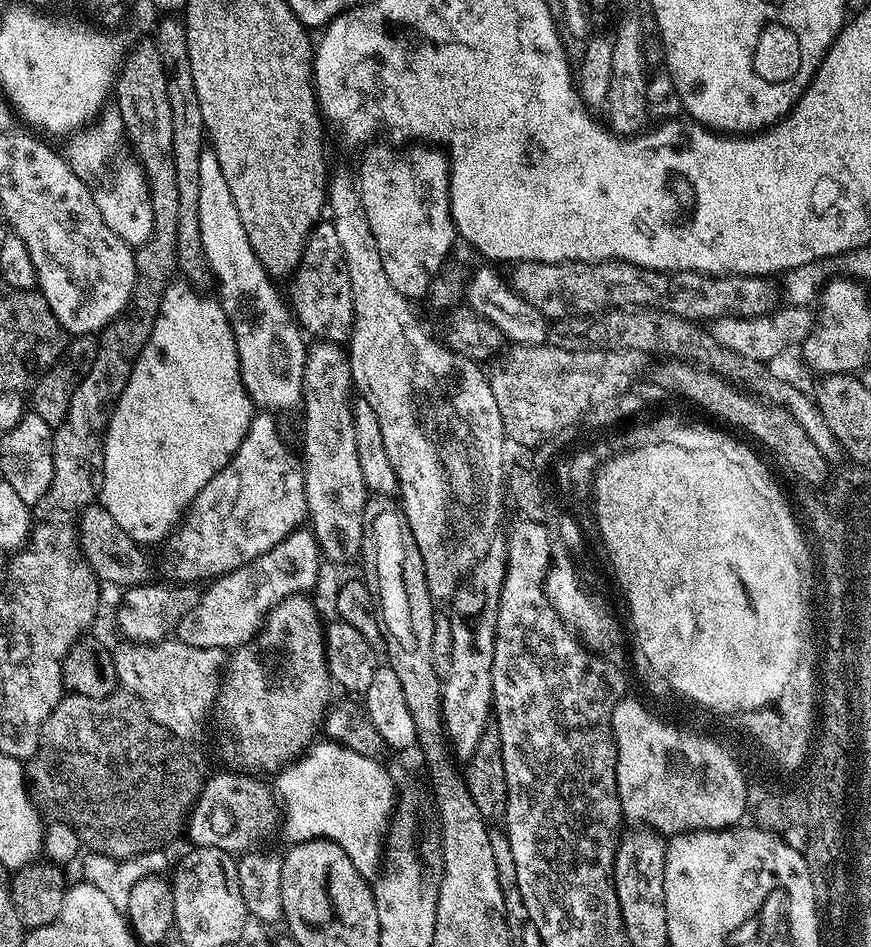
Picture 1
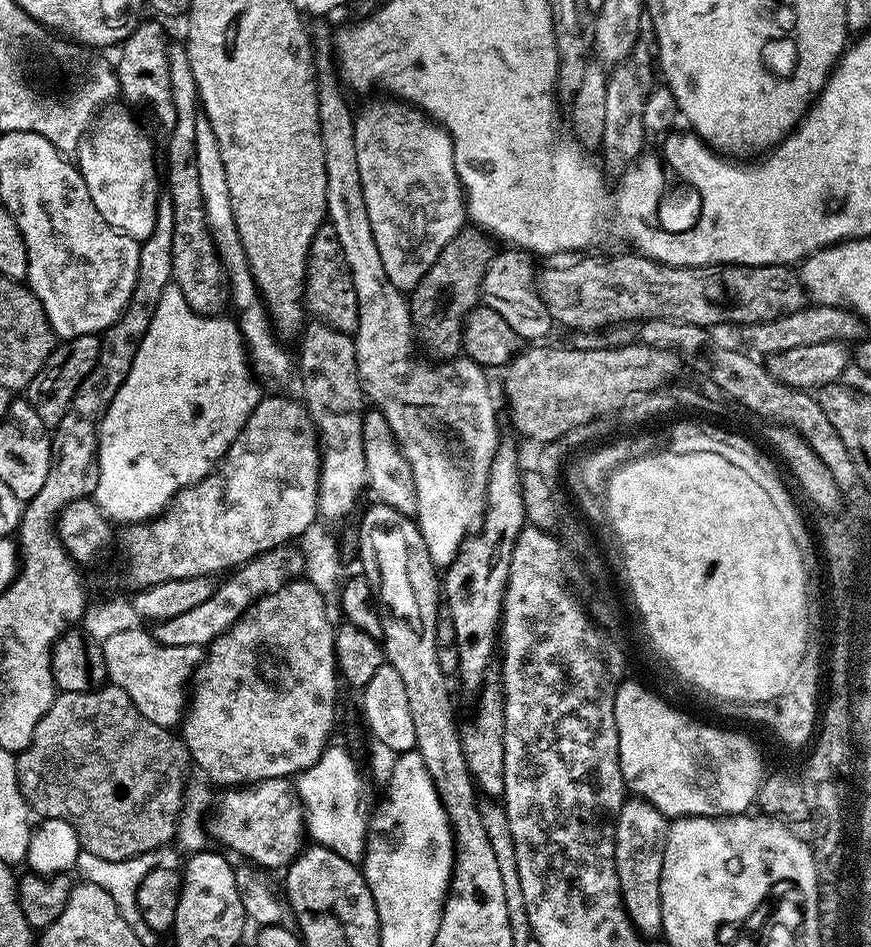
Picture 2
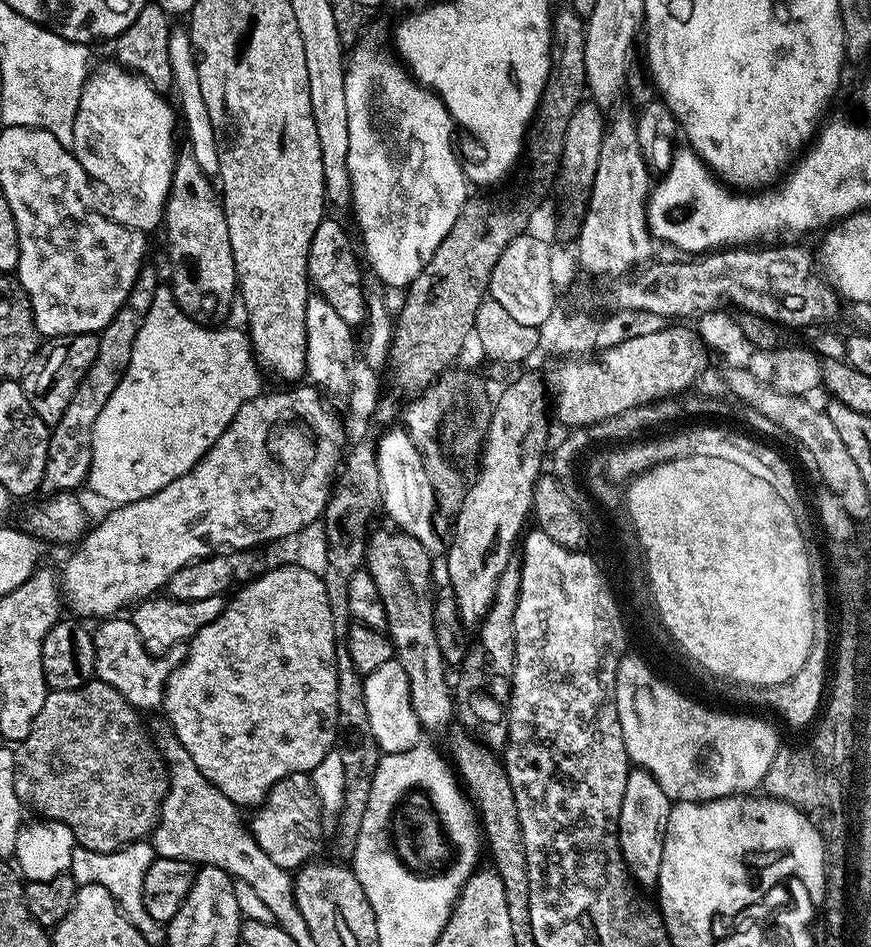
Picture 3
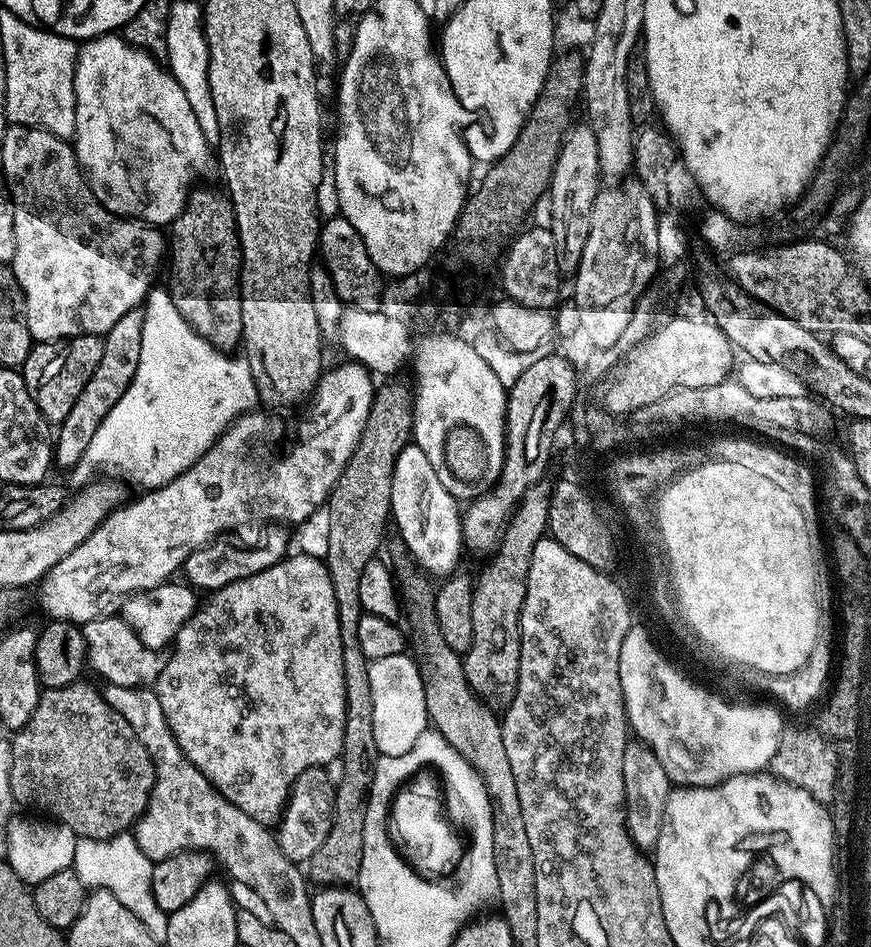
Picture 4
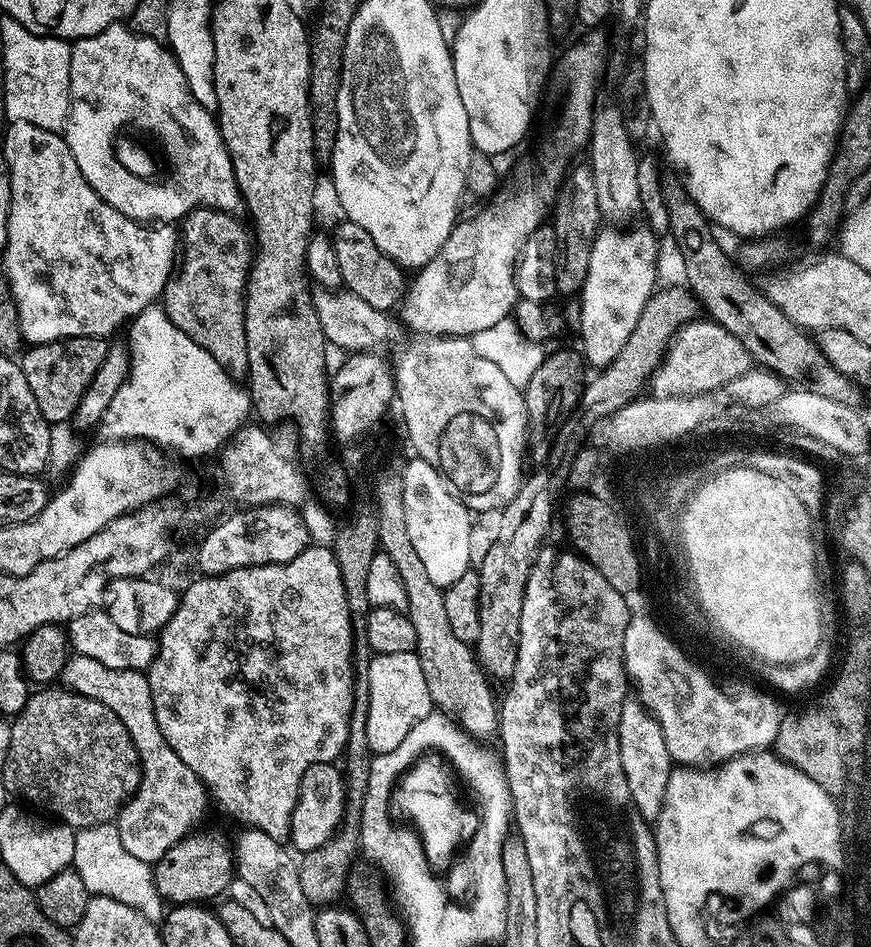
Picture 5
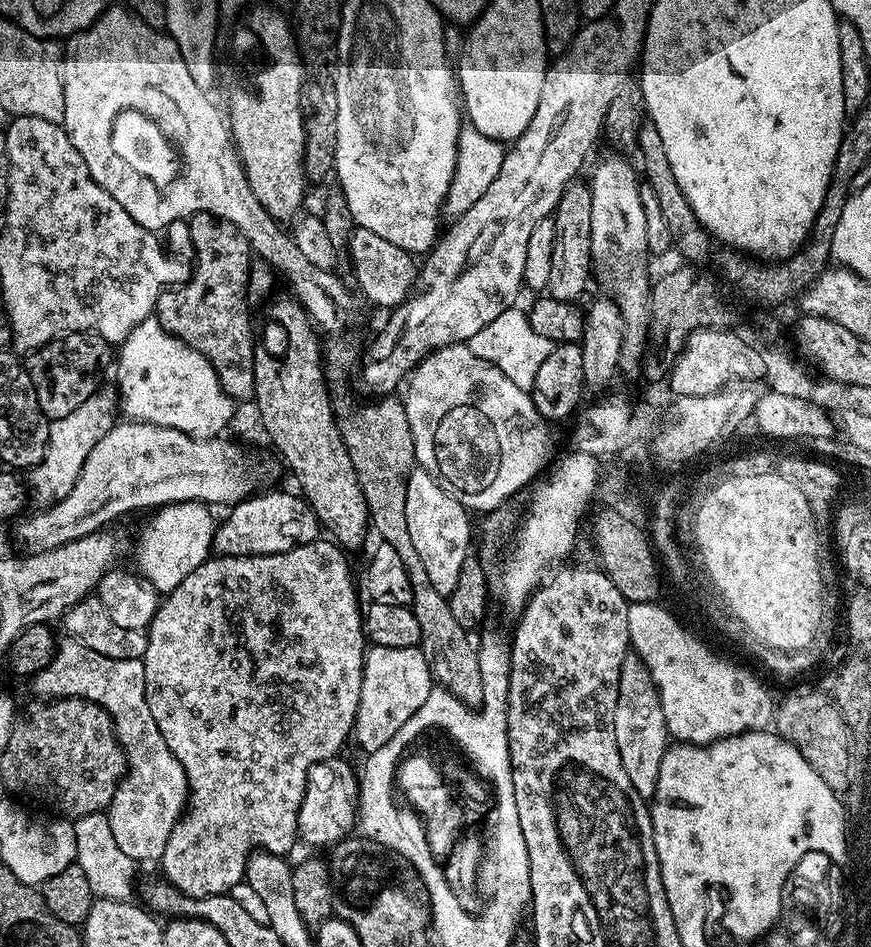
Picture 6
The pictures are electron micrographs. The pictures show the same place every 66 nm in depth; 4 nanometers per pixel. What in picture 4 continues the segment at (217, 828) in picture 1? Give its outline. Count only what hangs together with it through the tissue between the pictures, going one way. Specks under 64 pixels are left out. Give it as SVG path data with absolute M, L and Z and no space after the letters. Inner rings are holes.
M327 767L311 768L298 774L288 794L288 803L284 805L284 811L280 813L278 827L274 832L276 844L287 860L293 860L297 866L303 865L311 859L314 850L322 846L326 834L330 834L335 793L334 780L328 775Z

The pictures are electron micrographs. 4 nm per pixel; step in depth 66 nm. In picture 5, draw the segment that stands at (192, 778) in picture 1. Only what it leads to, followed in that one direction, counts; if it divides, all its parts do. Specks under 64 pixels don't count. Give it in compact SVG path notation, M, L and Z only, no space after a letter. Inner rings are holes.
M44 686L29 695L26 706L11 721L11 725L10 746L6 762L2 765L2 786L8 791L9 797L29 805L37 804L32 806L53 812L48 814L79 830L115 821L120 809L138 790L140 755L126 726L122 726L118 714L114 714L110 706L102 706L102 702L86 698L67 686Z

